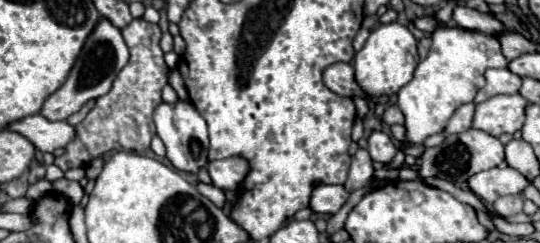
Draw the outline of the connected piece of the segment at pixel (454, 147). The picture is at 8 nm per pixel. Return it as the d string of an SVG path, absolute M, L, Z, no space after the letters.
M468 129L466 133L460 135L446 135L444 141L436 147L426 147L422 153L422 163L418 173L424 179L438 177L462 187L474 173L498 167L502 161L504 161L504 145L498 141L498 137L490 133L482 133L480 129Z

